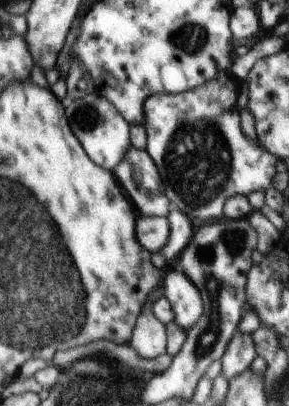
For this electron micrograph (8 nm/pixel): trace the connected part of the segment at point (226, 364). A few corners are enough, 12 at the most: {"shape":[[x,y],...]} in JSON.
{"shape":[[237,328],[221,357],[231,380],[257,357],[252,334]]}

